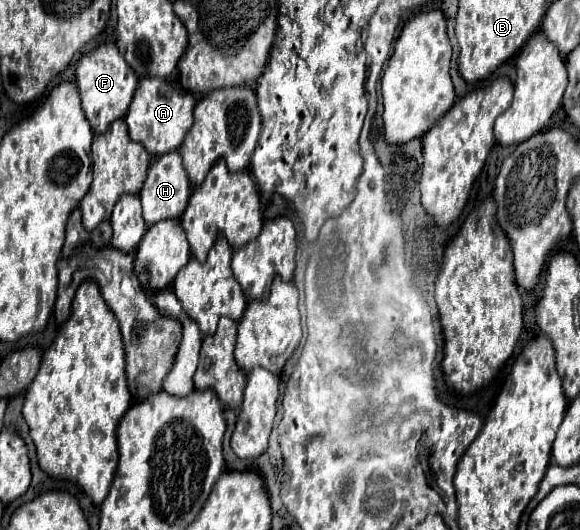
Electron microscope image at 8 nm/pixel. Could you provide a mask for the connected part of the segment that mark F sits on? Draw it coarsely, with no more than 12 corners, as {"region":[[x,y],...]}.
{"region":[[115,43],[81,55],[77,79],[93,131],[125,117],[139,81]]}

